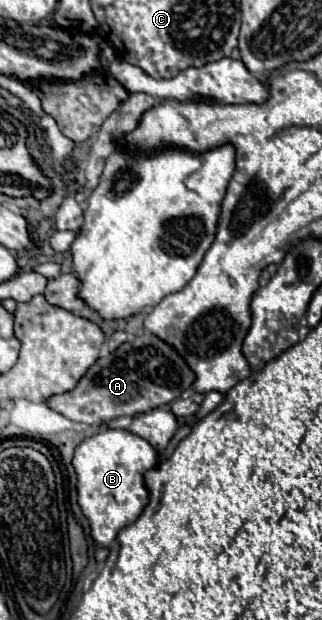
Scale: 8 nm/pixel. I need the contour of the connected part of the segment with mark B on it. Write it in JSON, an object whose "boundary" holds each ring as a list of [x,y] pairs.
{"boundary":[[[107,429],[85,439],[73,455],[77,473],[77,503],[89,521],[91,537],[99,547],[109,547],[119,529],[131,525],[147,505],[143,473],[157,465],[157,451],[139,435],[125,429]]]}

